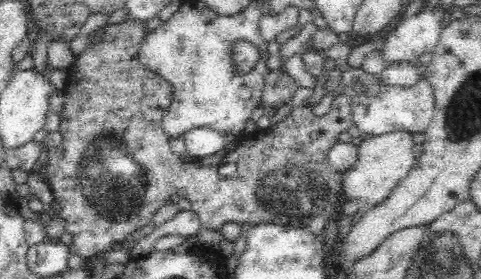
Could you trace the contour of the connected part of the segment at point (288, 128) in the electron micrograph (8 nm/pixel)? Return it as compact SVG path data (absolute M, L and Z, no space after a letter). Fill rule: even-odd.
M144 23L127 24L111 24L104 31L102 42L96 45L84 45L81 52L75 57L75 62L70 66L68 76L66 79L66 85L63 89L63 108L59 111L61 125L60 131L63 134L63 140L55 147L55 149L48 150L47 165L45 165L45 185L48 185L49 193L53 197L53 209L51 213L37 214L33 217L33 221L37 221L39 225L43 226L43 229L49 227L49 224L55 220L55 222L61 222L63 224L63 233L69 233L71 235L71 252L69 259L77 257L77 259L83 259L83 261L95 261L97 260L98 253L103 253L111 250L113 243L121 243L130 237L133 231L145 227L148 223L151 223L153 215L157 213L161 207L167 201L170 201L171 196L178 193L180 189L183 189L186 193L186 199L192 204L192 211L197 214L197 217L201 220L202 228L217 230L223 223L227 221L233 221L242 226L248 226L253 223L259 223L261 221L277 221L280 223L288 223L289 225L304 225L310 227L317 235L322 233L323 227L325 227L325 221L327 217L333 213L333 207L340 197L341 188L341 175L336 174L333 165L329 161L329 150L339 143L339 135L346 133L355 123L353 118L353 101L352 93L349 91L345 94L341 94L334 99L332 106L328 113L323 117L317 117L311 108L305 106L295 107L290 115L286 119L278 124L271 126L265 131L256 131L254 134L245 136L236 145L236 148L227 153L219 164L211 164L210 166L203 166L194 163L192 160L188 160L183 156L178 156L171 150L170 138L164 133L162 127L163 117L169 110L171 101L173 99L173 86L169 84L161 75L156 72L144 69L143 65L138 59L138 47L141 45L141 41L146 36L147 31L144 28ZM227 163L235 163L237 170L230 176L221 176L219 174L219 167L227 165Z

